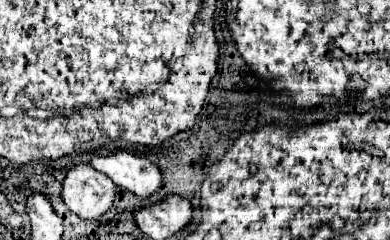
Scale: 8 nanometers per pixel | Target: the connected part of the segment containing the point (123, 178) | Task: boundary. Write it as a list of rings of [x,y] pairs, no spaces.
[[[130,152],[94,156],[90,164],[98,168],[98,172],[110,176],[116,186],[136,194],[138,198],[150,198],[162,186],[162,174],[158,166],[148,158],[140,158]]]

